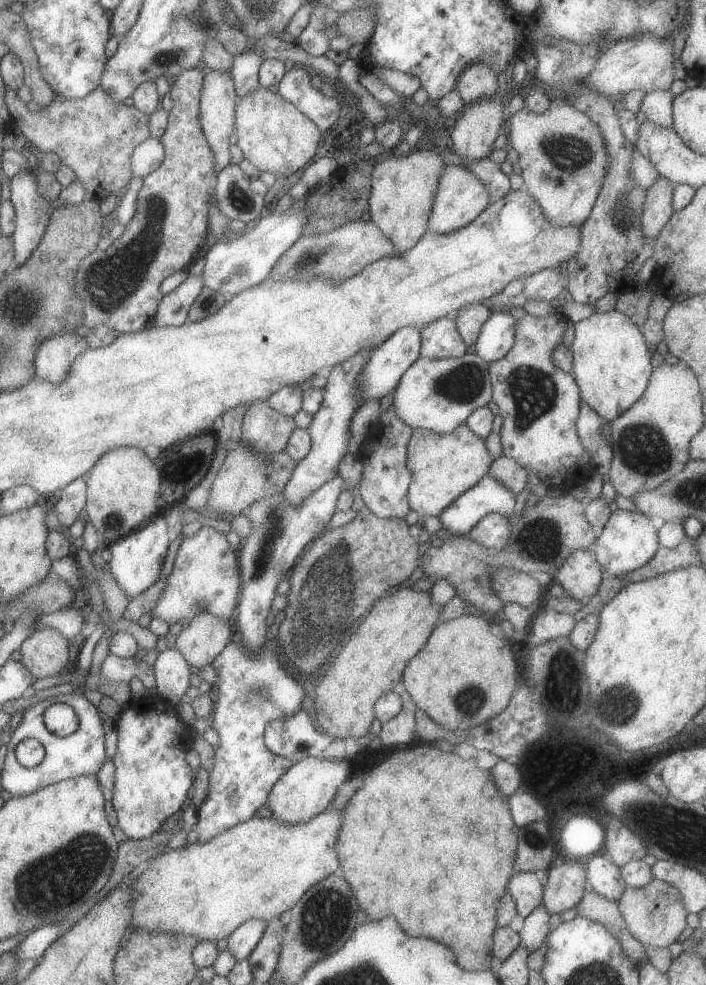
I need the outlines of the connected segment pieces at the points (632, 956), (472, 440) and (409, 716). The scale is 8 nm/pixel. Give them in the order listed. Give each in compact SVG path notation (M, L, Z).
M585 889L574 908L577 916L603 923L604 927L620 942L623 952L637 968L647 962L644 946L635 942L634 936L627 930L616 901L607 900L595 891Z
M464 422L459 423L452 433L446 435L413 429L406 447L406 467L411 473L406 497L410 509L418 514L420 520L425 515L437 518L446 506L479 482L492 461L485 440L477 436Z
M403 688L398 689L402 700L399 712L381 725L377 736L381 739L382 746L395 746L396 744L409 744L417 737L415 732L416 720L414 717L416 706L409 693Z

